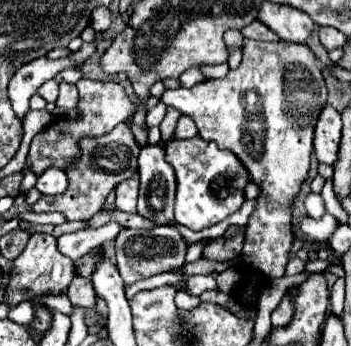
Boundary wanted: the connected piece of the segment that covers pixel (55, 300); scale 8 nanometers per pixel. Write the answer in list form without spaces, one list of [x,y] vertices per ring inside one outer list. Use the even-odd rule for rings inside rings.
[[[65,293],[60,294],[59,296],[41,296],[35,298],[35,302],[44,304],[54,311],[59,311],[67,316],[70,316],[72,313],[72,304]]]

